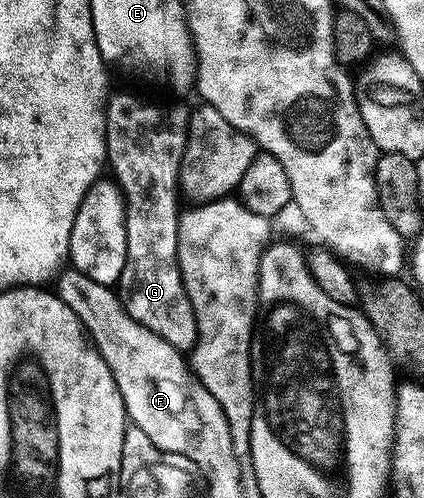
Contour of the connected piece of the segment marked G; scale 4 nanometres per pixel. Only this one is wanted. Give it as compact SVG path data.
M118 92L114 97L111 95L104 104L104 135L106 138L106 159L105 163L114 173L112 179L122 192L122 205L126 208L126 261L120 281L120 299L124 305L124 311L136 322L140 322L148 330L160 334L171 346L179 350L193 349L194 343L198 341L198 323L192 310L192 302L186 293L186 287L182 281L182 271L178 265L178 196L180 197L180 177L182 174L182 159L186 149L186 127L190 124L191 109L185 108L182 104L157 104L154 100L145 100L142 96L133 96L130 92Z

